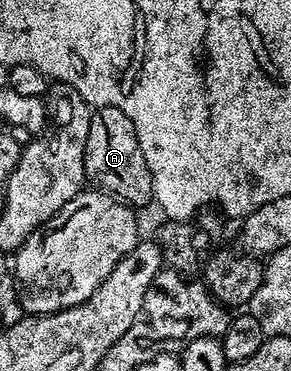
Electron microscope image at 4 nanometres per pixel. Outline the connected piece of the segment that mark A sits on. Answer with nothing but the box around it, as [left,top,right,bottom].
[84,106,153,207]

